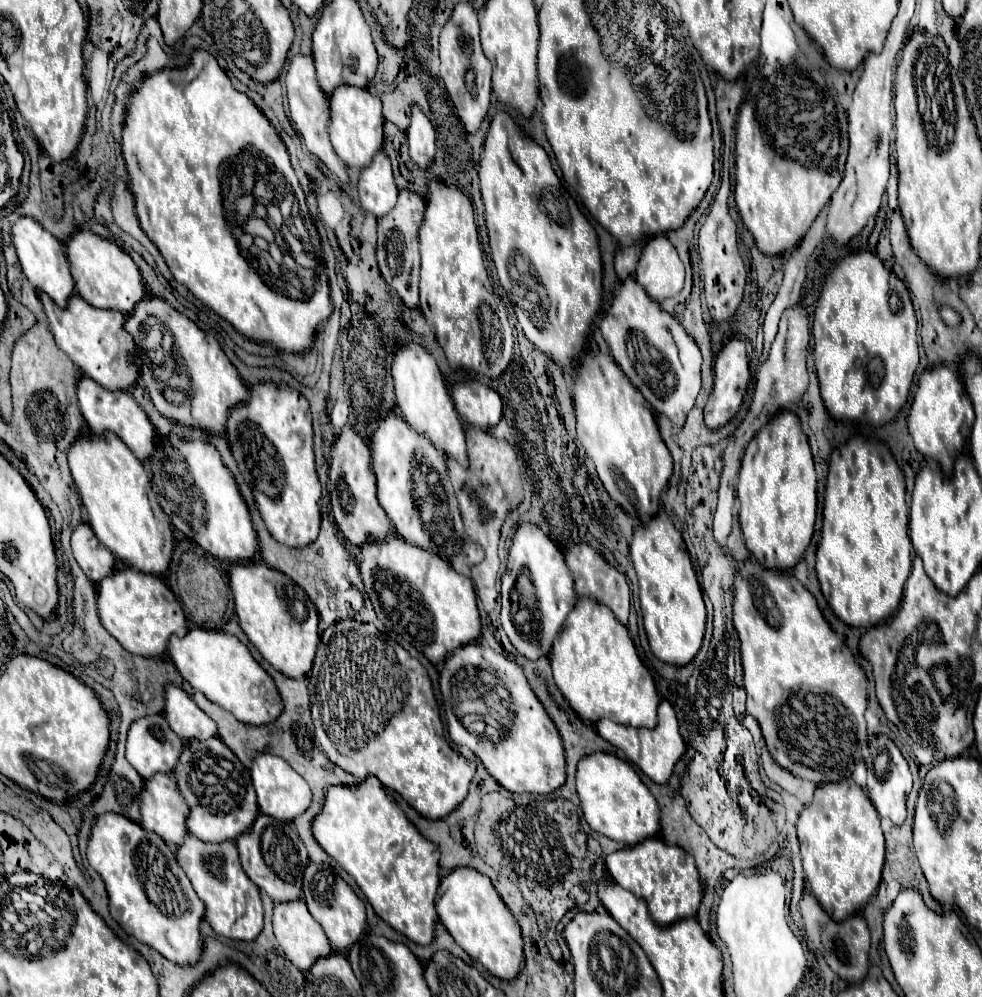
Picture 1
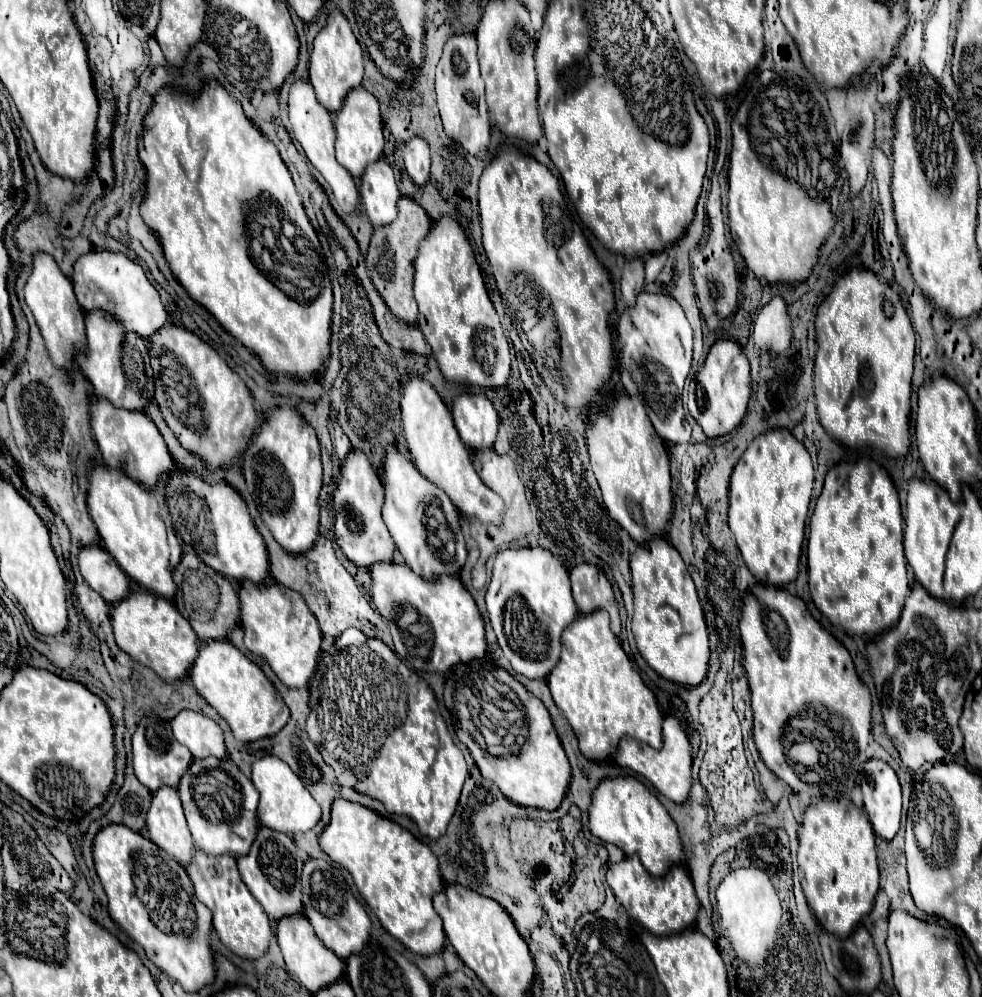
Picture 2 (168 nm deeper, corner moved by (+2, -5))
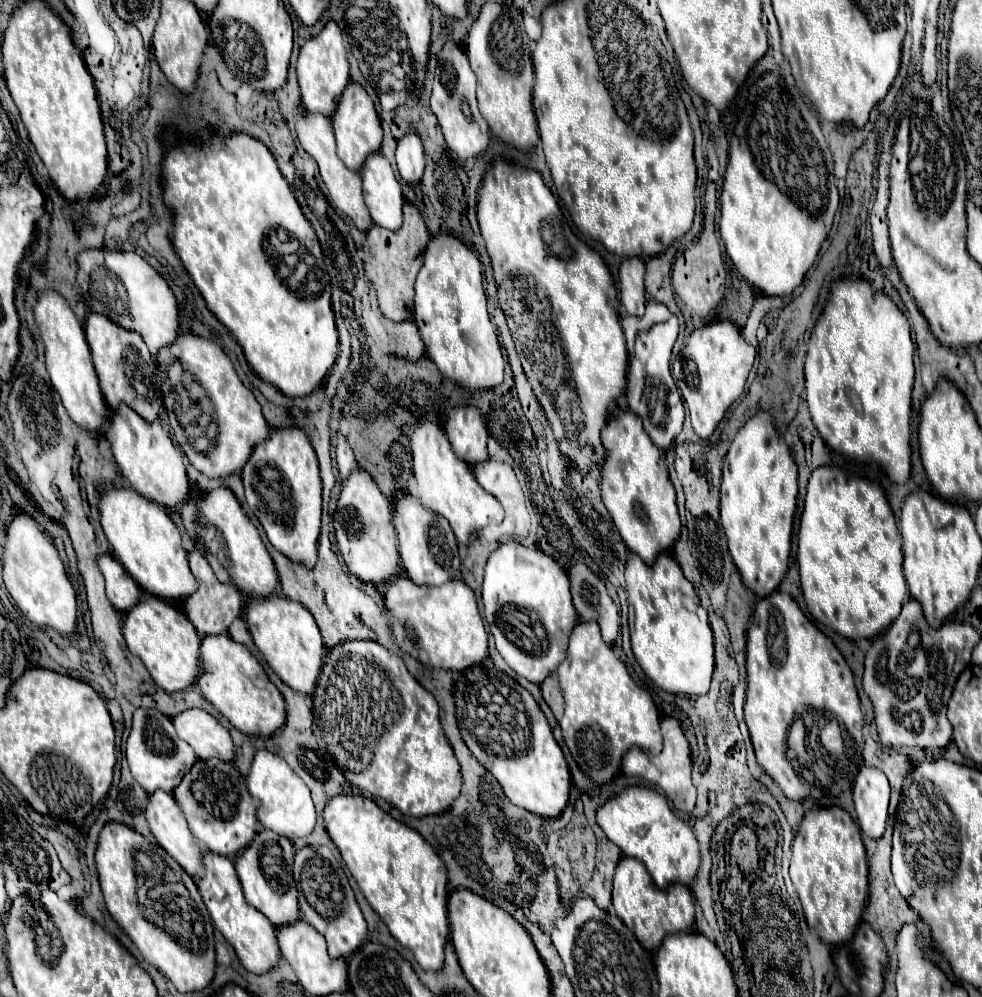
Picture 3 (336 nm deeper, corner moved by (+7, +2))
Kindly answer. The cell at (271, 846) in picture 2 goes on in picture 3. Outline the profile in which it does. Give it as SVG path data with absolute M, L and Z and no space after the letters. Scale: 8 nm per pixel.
M271 830L259 832L253 842L237 856L235 870L243 886L245 900L257 908L273 926L285 926L299 920L297 888L293 882L293 844Z

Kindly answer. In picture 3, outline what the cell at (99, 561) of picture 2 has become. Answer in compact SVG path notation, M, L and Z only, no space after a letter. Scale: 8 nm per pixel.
M111 554L101 556L97 560L97 564L99 564L99 570L103 572L105 582L107 582L107 598L119 612L129 610L129 606L139 602L141 588Z

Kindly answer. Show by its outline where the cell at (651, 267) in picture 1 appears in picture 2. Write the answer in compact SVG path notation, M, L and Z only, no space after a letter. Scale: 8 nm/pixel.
M662 251L662 253L656 253L656 255L648 255L644 259L644 265L646 265L646 285L648 283L654 283L658 279L658 275L664 271L666 267L666 261L668 261L668 253Z

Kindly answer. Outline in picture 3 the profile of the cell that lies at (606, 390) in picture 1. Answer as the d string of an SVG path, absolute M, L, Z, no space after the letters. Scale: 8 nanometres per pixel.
M617 412L617 420L611 418L605 426L605 430L601 432L601 440L603 446L607 450L605 462L601 464L601 496L603 496L603 504L609 510L613 524L617 526L623 542L627 544L627 548L631 552L635 552L641 560L645 560L645 564L653 564L659 556L659 552L663 550L671 550L673 544L677 542L679 534L681 534L681 520L679 520L679 512L677 512L677 504L675 504L675 488L669 480L669 472L667 472L667 464L665 464L665 454L651 442L651 438L645 434L641 418L637 418L631 412Z

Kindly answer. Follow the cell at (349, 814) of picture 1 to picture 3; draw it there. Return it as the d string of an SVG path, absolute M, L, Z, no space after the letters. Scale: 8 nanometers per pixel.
M335 796L323 810L331 840L341 852L371 908L387 924L391 936L409 948L423 970L443 968L443 950L449 938L447 870L437 852L417 830L383 812L373 800Z

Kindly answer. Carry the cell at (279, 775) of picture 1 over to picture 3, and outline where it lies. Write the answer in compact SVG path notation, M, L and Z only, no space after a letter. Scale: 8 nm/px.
M259 750L253 758L251 772L247 776L247 788L253 798L261 800L261 806L257 810L257 818L263 824L263 828L273 830L275 834L281 834L289 840L303 838L313 832L315 806L313 806L309 788L283 758L271 754L267 750Z

